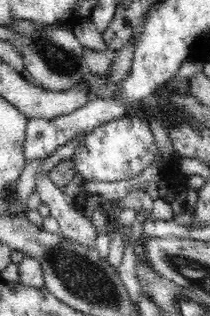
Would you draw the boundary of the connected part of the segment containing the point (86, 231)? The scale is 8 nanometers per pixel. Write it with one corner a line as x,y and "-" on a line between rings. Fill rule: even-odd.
45,174
36,177
36,192
50,209
51,217
58,221
61,233
83,246
95,246
96,228
75,207
67,202
62,188
57,187
51,178

